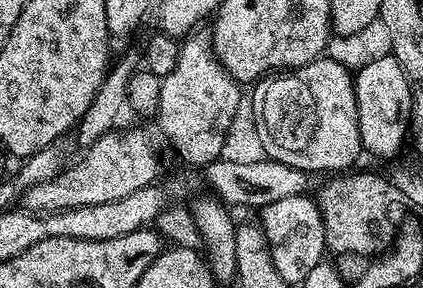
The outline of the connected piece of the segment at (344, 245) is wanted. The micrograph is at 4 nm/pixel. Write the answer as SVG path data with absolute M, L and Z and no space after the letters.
M342 172L330 176L316 194L322 218L326 221L326 249L358 250L358 254L370 254L378 246L386 246L390 237L390 225L386 222L386 186L382 186L381 173L354 174Z

